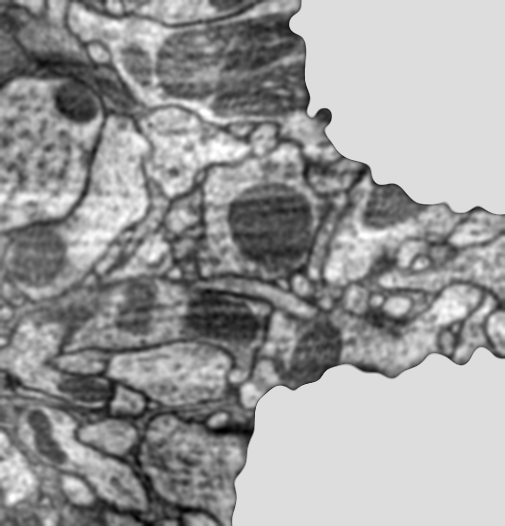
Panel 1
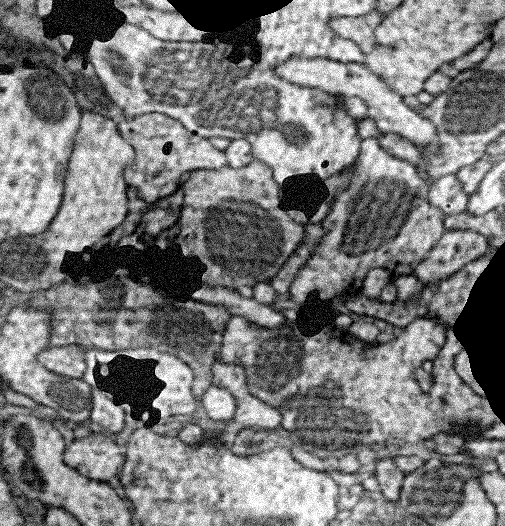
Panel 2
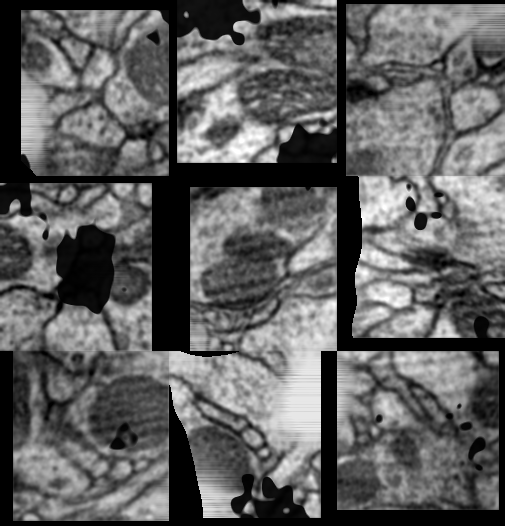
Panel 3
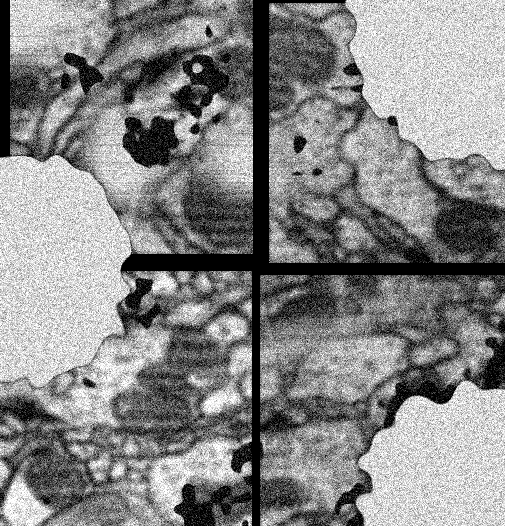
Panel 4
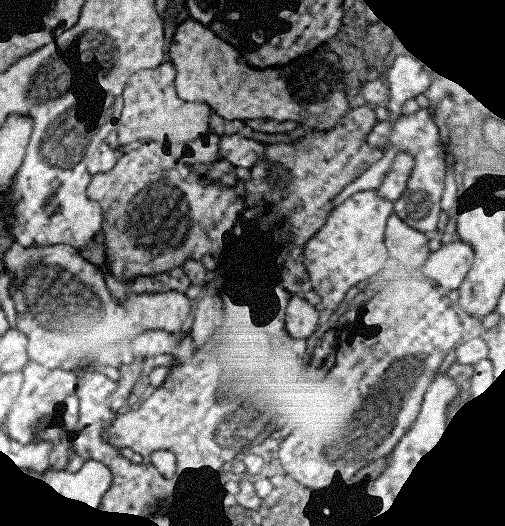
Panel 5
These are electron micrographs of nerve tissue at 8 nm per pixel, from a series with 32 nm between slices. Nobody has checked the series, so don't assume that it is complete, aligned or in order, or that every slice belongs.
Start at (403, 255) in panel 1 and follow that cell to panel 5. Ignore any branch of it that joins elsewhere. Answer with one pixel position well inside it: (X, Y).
(126, 354)

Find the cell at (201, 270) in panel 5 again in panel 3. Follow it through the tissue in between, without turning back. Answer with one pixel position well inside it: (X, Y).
(122, 471)

